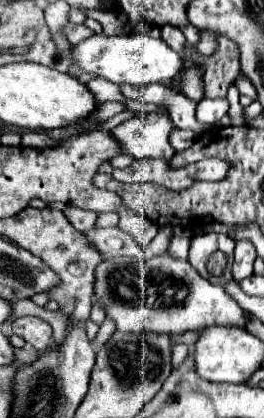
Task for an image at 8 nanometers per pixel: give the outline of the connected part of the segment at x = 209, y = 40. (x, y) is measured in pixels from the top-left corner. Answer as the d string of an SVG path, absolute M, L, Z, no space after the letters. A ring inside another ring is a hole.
M201 31L201 41L197 45L193 45L193 49L203 53L203 55L211 55L211 51L215 47L217 47L217 35L215 33L207 33L207 31Z

